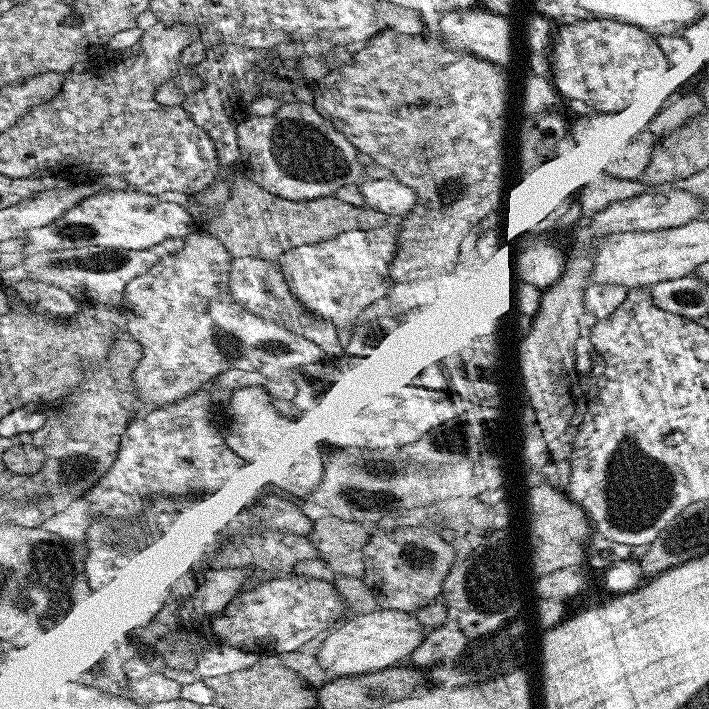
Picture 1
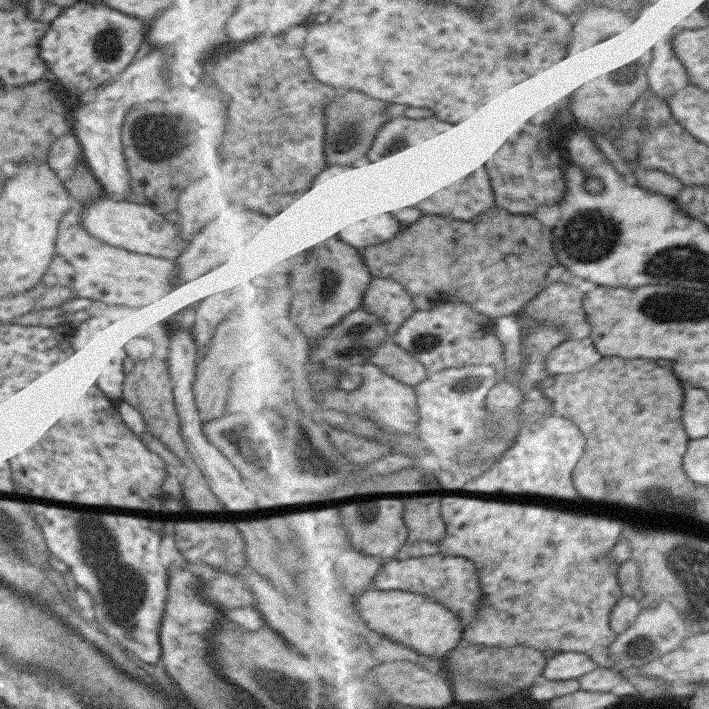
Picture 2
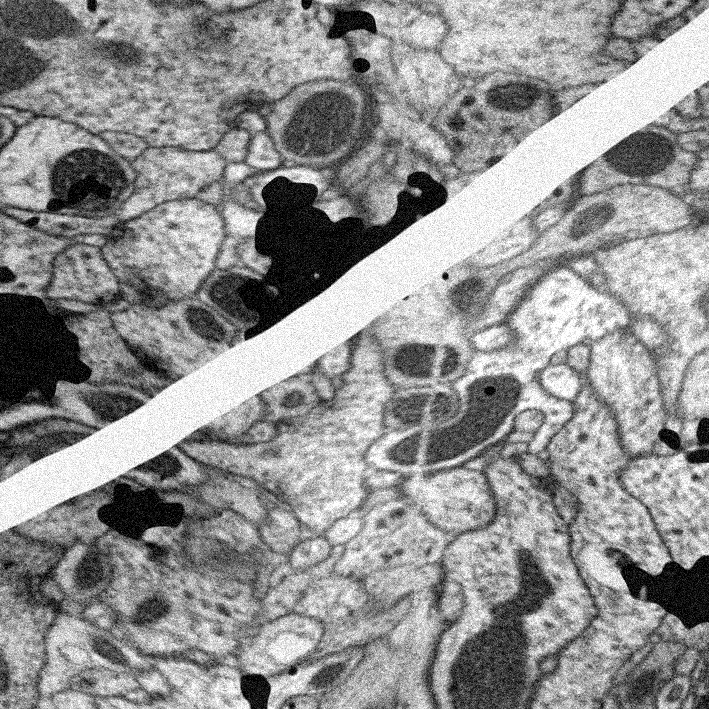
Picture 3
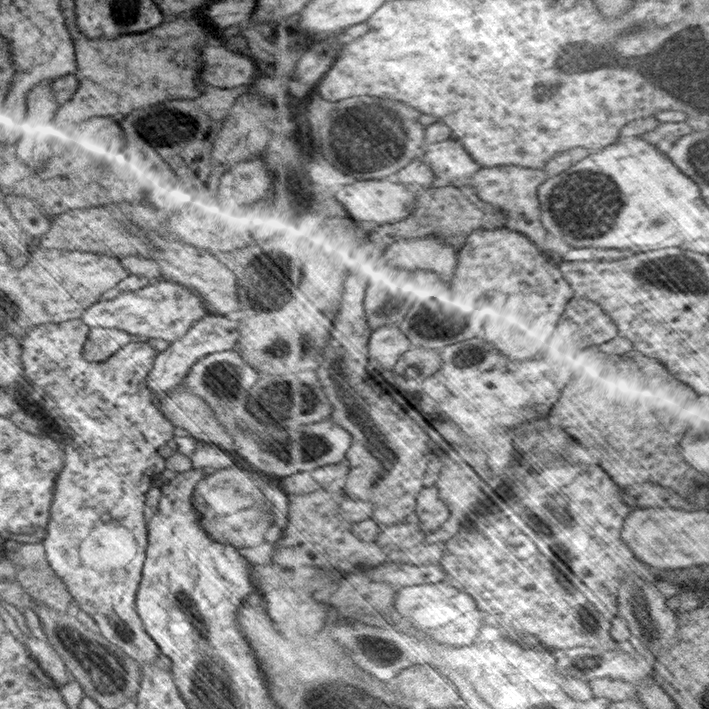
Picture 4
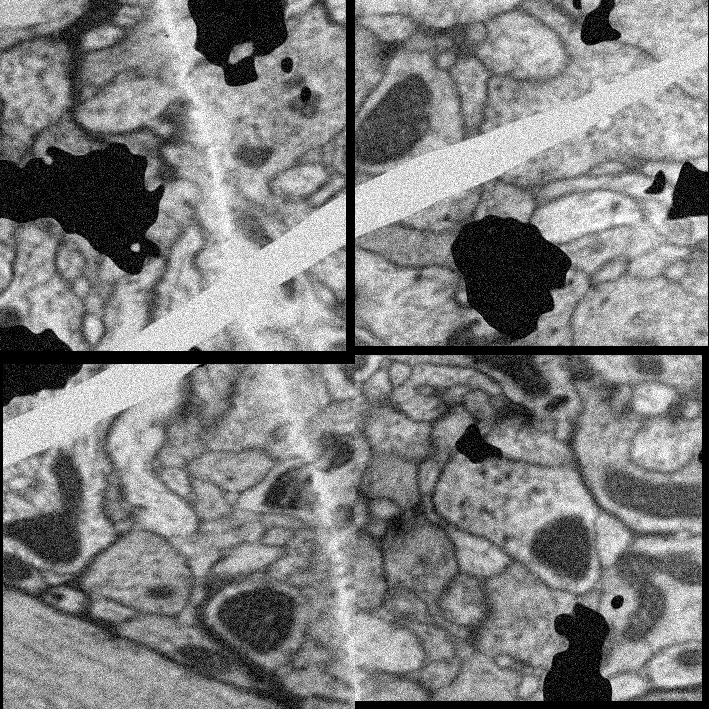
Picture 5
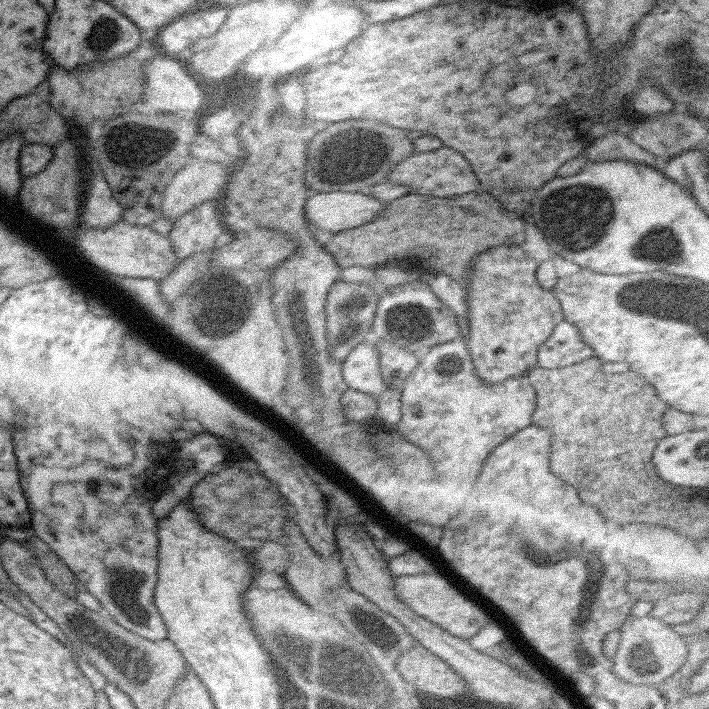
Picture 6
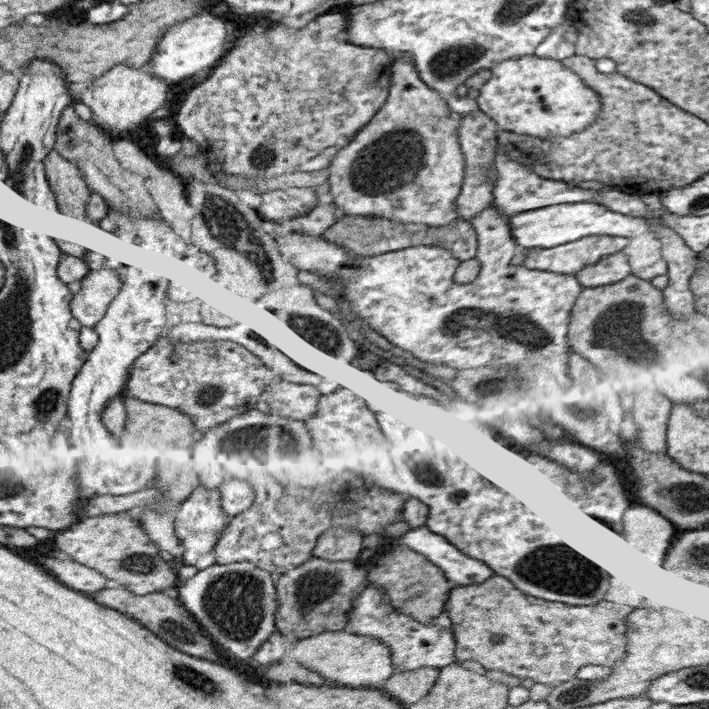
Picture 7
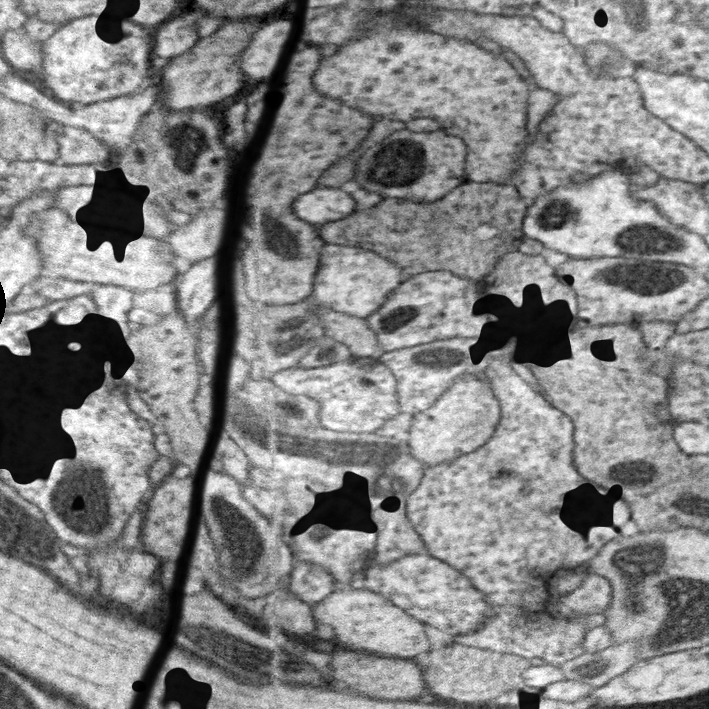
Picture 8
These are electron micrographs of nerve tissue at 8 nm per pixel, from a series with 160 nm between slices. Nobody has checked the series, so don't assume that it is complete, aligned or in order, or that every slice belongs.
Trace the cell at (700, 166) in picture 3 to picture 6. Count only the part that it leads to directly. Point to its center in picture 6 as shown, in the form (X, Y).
(5, 30)

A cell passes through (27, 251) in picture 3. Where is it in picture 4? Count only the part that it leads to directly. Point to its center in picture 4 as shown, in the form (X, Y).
(673, 302)

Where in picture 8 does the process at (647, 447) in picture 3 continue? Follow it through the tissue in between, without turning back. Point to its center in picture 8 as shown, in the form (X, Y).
(112, 301)

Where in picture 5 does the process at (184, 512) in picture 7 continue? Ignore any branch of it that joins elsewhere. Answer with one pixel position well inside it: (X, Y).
(238, 562)

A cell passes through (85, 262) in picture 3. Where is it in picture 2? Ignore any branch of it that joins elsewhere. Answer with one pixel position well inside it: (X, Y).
(579, 355)

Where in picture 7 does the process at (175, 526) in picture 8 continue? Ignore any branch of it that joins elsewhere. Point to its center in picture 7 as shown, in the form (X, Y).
(113, 545)

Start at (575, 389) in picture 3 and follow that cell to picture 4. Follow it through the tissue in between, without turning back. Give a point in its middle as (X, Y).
(214, 334)

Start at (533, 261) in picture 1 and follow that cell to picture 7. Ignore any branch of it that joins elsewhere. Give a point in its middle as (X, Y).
(100, 285)

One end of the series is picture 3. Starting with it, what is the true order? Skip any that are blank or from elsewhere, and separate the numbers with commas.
3, 4, 6, 2, 8, 1, 5, 7

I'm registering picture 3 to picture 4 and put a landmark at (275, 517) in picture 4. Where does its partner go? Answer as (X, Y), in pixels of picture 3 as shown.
(437, 513)

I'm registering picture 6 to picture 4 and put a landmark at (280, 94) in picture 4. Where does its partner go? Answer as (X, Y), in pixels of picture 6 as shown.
(261, 115)

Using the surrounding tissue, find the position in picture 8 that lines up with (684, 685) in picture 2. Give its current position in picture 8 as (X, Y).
(668, 696)

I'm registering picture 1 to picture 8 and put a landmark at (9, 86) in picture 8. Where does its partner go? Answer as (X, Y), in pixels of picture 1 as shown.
(693, 89)

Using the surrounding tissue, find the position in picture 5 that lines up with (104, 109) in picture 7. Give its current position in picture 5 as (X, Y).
(85, 128)

